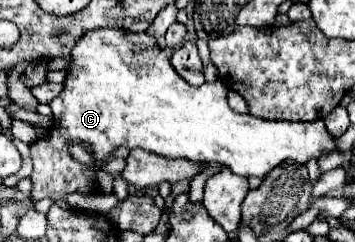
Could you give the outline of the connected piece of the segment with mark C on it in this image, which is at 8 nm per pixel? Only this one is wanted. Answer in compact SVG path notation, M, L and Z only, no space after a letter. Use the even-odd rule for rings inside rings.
M124 27L92 29L88 31L88 35L84 35L84 39L76 41L76 47L72 47L68 57L70 61L64 69L66 71L66 79L62 83L64 87L60 95L50 103L52 115L54 115L50 135L46 141L34 143L32 145L34 151L30 151L32 163L34 163L32 201L44 199L44 197L50 197L52 201L56 201L64 193L72 193L76 189L82 193L90 193L98 187L98 181L90 169L86 167L70 169L74 167L68 147L66 147L70 139L76 143L88 141L94 149L96 163L106 159L116 147L126 147L126 149L142 147L146 151L160 153L164 157L184 157L196 163L202 163L202 161L220 163L244 177L252 177L252 175L264 177L268 175L272 167L284 161L296 161L304 165L310 157L320 157L322 153L334 149L334 137L328 133L322 119L316 119L310 123L292 123L292 121L268 121L268 119L260 119L254 115L240 115L230 109L228 105L230 89L220 79L212 83L204 83L200 87L192 87L176 73L176 69L170 63L168 53L158 47L156 37L148 35L146 31L132 33L132 31L126 31ZM162 105L180 105L182 109L186 109L188 117L176 119L172 117L170 111L168 113L162 111Z

